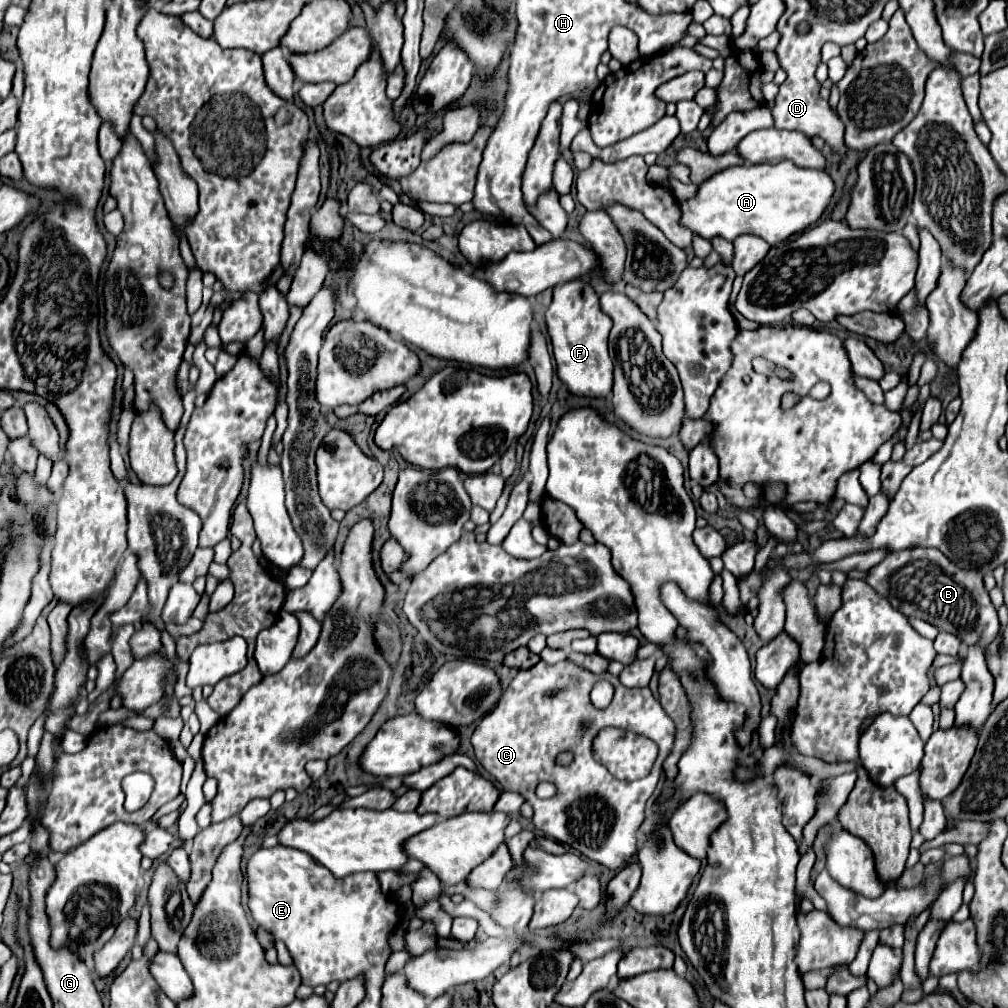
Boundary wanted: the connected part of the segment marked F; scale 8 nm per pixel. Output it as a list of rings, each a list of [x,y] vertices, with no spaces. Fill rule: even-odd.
[[[579,279],[557,285],[545,319],[561,383],[579,397],[607,397],[613,389],[613,363],[607,351],[611,319],[599,311],[599,297],[593,287],[587,283],[583,285]]]

